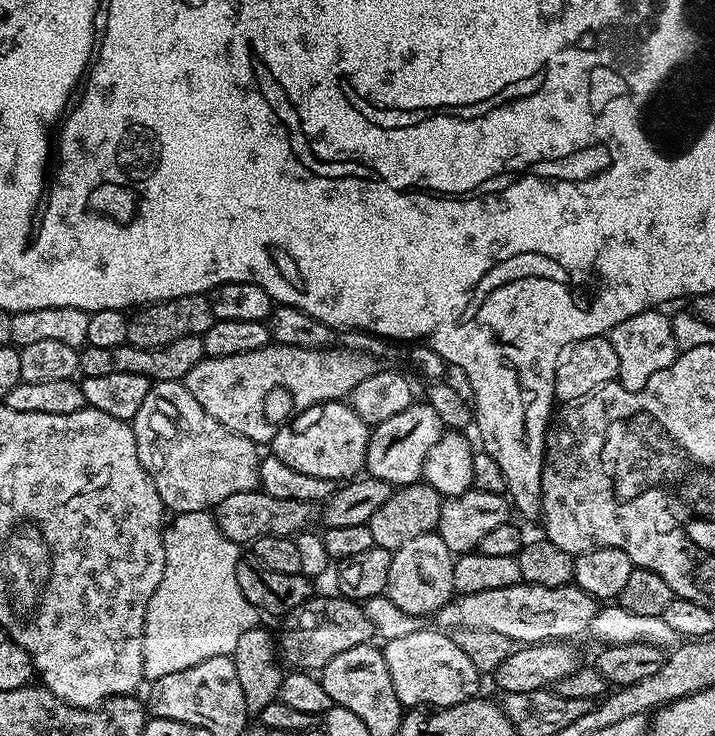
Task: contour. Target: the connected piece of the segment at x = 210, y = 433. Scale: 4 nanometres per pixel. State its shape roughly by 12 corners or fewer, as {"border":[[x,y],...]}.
{"border":[[179,380],[130,421],[169,513],[207,512],[260,483],[253,440]]}

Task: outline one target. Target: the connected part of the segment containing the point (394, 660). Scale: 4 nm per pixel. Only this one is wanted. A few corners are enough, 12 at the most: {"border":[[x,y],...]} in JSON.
{"border":[[447,631],[382,648],[405,709],[477,695],[481,673]]}

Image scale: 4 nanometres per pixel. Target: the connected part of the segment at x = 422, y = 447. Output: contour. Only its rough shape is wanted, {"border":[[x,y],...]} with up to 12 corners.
{"border":[[414,402],[369,431],[367,475],[417,483],[445,431]]}

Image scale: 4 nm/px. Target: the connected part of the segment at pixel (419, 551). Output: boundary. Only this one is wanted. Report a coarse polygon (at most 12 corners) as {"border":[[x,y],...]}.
{"border":[[440,535],[392,552],[385,595],[435,615],[454,595],[453,552]]}

